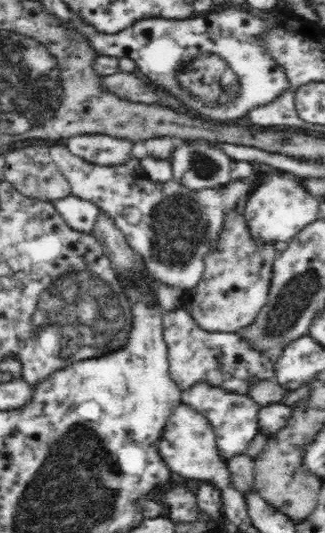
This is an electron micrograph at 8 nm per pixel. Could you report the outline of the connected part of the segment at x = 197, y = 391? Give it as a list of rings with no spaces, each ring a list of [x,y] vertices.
[[[207,382],[197,383],[189,390],[182,391],[182,403],[193,406],[199,413],[202,413],[210,422],[215,432],[215,444],[221,456],[229,461],[237,455],[246,454],[249,443],[255,438],[258,432],[258,419],[256,415],[260,406],[256,401],[247,395],[228,393],[220,387],[208,385]]]

